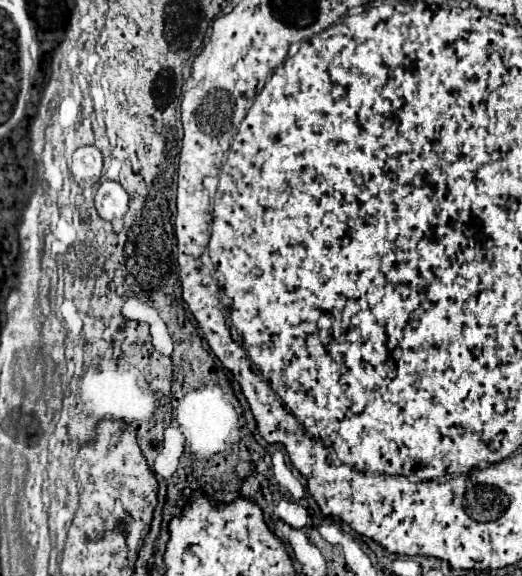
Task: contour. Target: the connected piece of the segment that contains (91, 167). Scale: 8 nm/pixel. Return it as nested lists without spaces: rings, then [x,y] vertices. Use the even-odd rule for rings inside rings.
[[[82,146],[72,154],[70,170],[80,188],[90,188],[100,180],[102,154],[96,146]]]

